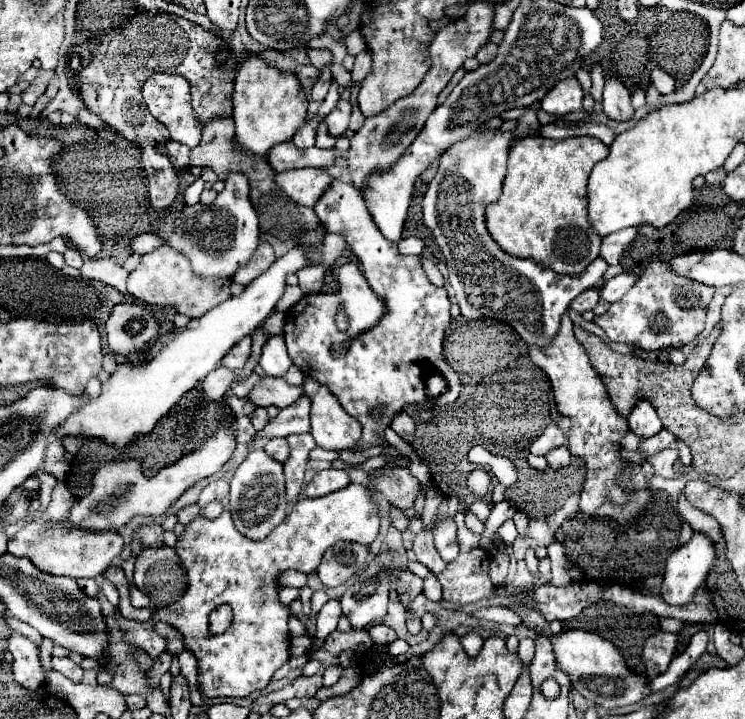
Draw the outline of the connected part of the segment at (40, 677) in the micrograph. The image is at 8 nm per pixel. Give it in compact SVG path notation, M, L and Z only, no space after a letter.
M13 633L9 637L9 651L13 651L13 659L15 659L13 661L15 681L21 687L35 691L41 685L45 685L45 669L41 665L39 651L29 639Z

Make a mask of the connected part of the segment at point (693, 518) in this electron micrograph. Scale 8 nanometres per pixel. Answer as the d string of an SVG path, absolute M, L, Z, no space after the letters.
M683 495L679 497L679 513L685 517L685 521L691 525L693 531L707 533L715 543L723 541L723 533L721 533L721 527L717 523L717 519L699 511L699 509L695 509L695 507L691 507L689 501Z

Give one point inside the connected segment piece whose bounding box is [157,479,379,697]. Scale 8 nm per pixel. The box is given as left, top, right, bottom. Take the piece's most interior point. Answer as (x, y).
(223, 566)

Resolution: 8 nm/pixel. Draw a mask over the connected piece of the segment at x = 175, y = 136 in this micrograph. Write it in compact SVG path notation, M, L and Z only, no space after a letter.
M153 73L143 85L143 99L145 99L151 115L169 129L173 141L179 141L191 149L201 141L201 127L191 109L191 93L189 93L189 83L185 77Z

